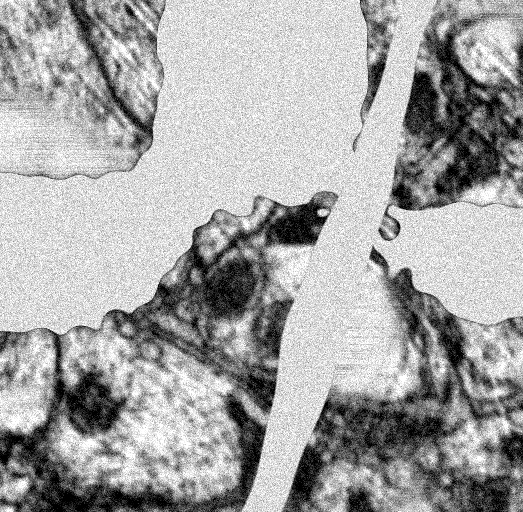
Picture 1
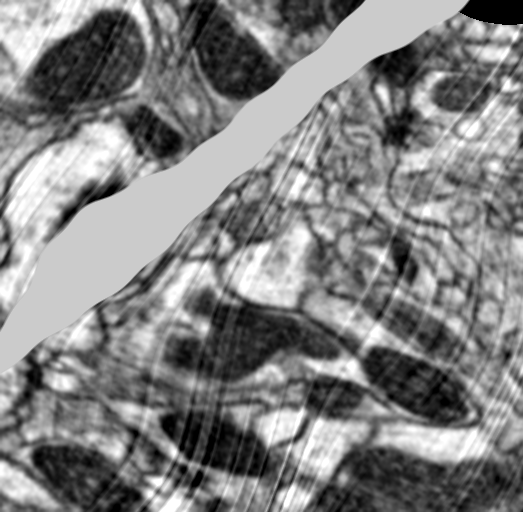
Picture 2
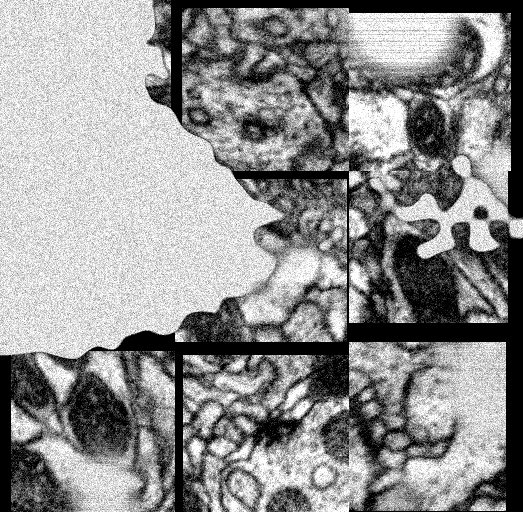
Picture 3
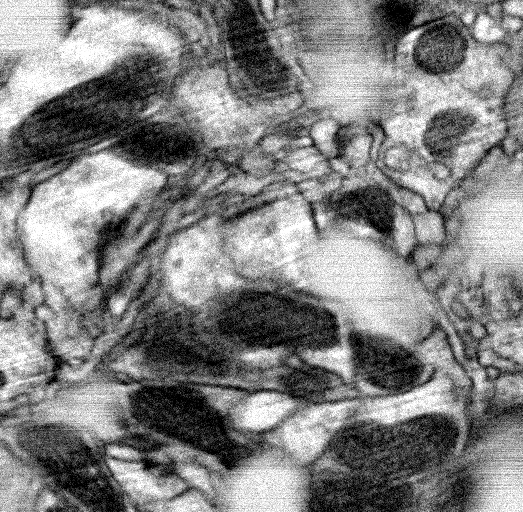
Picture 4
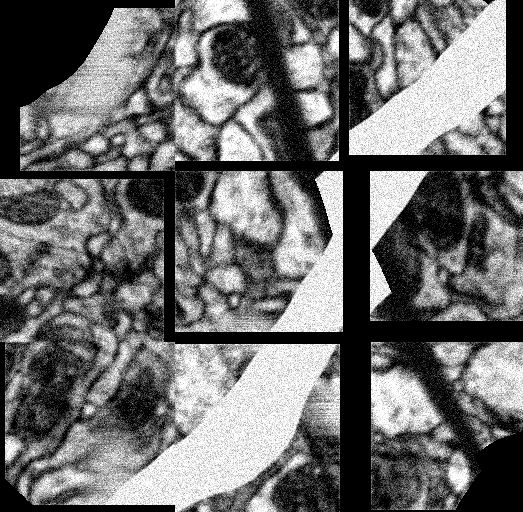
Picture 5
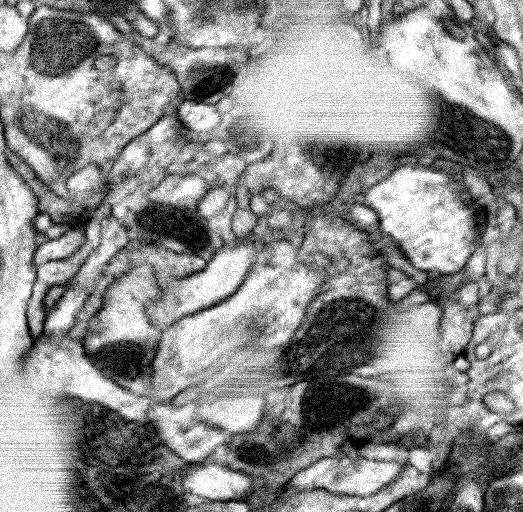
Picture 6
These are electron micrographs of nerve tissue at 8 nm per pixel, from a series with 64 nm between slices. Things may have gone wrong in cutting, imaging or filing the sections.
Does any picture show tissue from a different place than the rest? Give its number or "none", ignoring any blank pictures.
1

